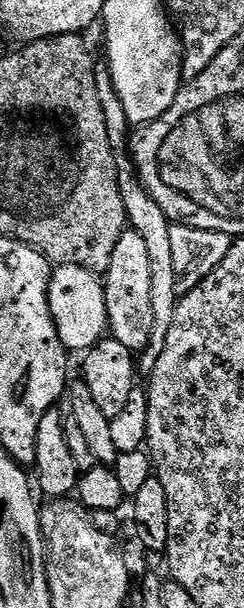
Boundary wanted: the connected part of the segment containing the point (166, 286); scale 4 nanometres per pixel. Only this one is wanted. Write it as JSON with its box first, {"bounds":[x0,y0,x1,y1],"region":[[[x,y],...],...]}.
{"bounds":[116,154,178,373],"region":[[[117,154],[116,168],[118,169],[118,189],[122,193],[122,205],[126,209],[128,227],[146,240],[146,249],[150,256],[150,301],[154,305],[154,327],[150,333],[148,346],[144,348],[138,359],[139,370],[150,373],[158,357],[162,357],[162,349],[166,345],[166,333],[170,333],[170,325],[174,321],[178,302],[174,285],[174,256],[170,246],[172,224],[168,222],[166,213],[162,213],[158,201],[154,201],[154,197],[150,197],[150,193],[140,183],[136,167],[127,154]]]}

